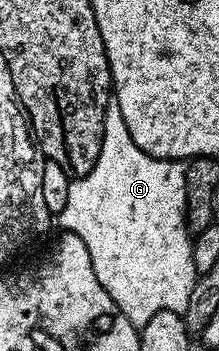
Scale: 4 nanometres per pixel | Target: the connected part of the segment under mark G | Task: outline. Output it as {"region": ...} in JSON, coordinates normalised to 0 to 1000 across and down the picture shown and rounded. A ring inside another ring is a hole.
{"region":[[[479,319],[479,328],[498,336],[498,387],[470,382],[452,450],[393,501],[320,510],[306,587],[288,587],[288,598],[256,607],[251,627],[256,635],[265,627],[283,638],[274,647],[292,658],[379,678],[379,701],[397,701],[397,724],[416,724],[416,758],[434,758],[434,792],[452,792],[470,826],[489,826],[489,838],[507,838],[525,872],[543,872],[543,883],[562,883],[562,895],[580,895],[598,920],[648,929],[685,917],[689,906],[703,906],[708,895],[726,895],[731,886],[799,886],[836,895],[854,883],[854,860],[872,860],[872,826],[900,809],[904,783],[881,744],[881,687],[845,635],[845,467],[817,456],[712,456],[703,444],[680,444],[671,436],[644,444],[653,427],[626,433],[635,416],[616,416],[616,405],[589,410],[598,382],[571,387],[580,348],[553,353],[562,325],[534,330],[534,319]]]}

